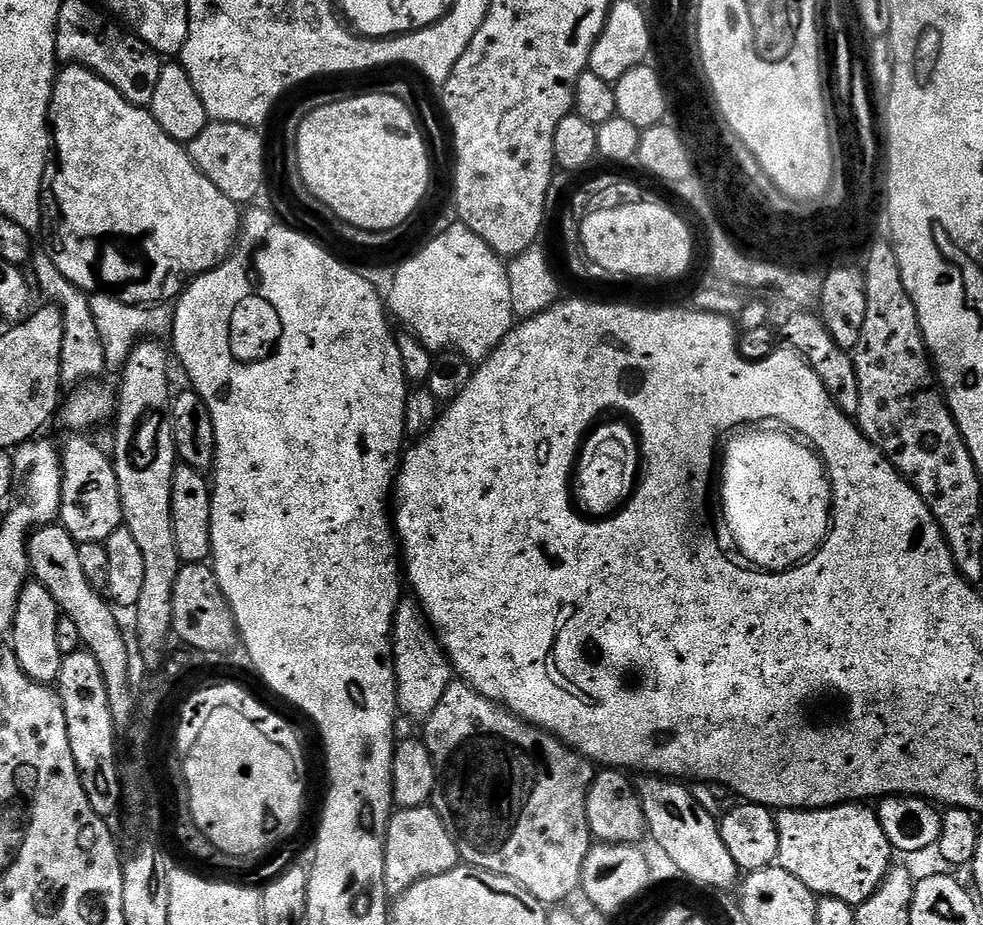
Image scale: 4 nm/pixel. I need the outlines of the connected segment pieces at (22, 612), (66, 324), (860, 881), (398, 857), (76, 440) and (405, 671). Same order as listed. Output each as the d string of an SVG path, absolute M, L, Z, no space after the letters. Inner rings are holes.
M35 582L25 584L18 598L14 622L10 633L10 650L16 655L20 669L31 680L39 684L55 685L60 678L60 661L58 650L58 622L62 618L60 607L50 598L50 590Z
M35 253L30 261L30 270L37 291L49 299L49 303L56 305L63 314L63 340L61 354L61 377L68 383L86 382L95 379L102 370L105 371L105 351L94 323L93 311L90 310L89 295L80 288L74 287L65 275L54 265L51 253Z
M860 802L837 804L830 808L789 808L775 813L778 826L778 861L802 886L806 886L817 897L829 896L842 898L842 902L859 906L865 904L880 888L880 883L893 867L894 849L882 826L878 822L875 811Z
M431 806L393 811L392 818L388 821L384 857L386 858L384 885L389 897L392 898L401 896L419 880L446 874L461 863L460 851L450 830L446 830L446 822L442 822L440 815Z
M72 434L69 440L62 444L60 465L64 468L62 474L62 502L60 503L59 523L76 540L77 544L103 544L124 523L122 498L118 490L118 478L113 457L102 454L92 438L87 435Z
M401 603L396 610L396 617L392 623L392 665L396 667L396 699L401 713L404 712L412 720L427 721L430 714L442 702L442 694L451 686L454 679L452 663L444 654L444 649L440 647L440 641L430 631L430 625L421 609L415 603Z

